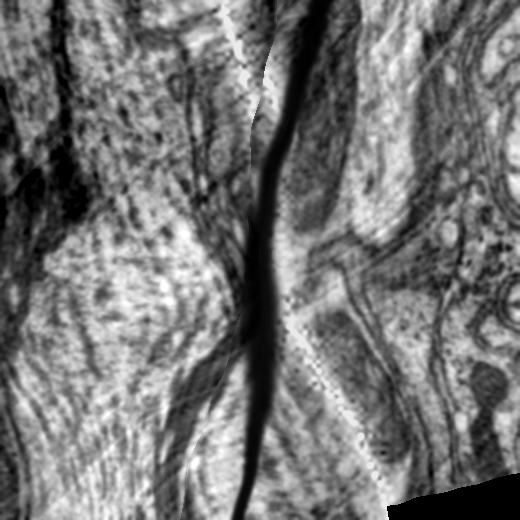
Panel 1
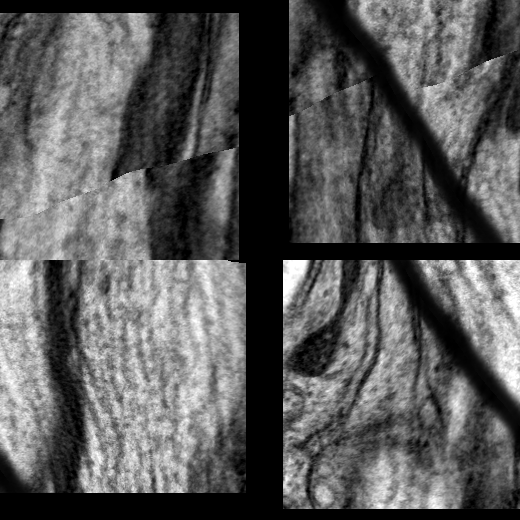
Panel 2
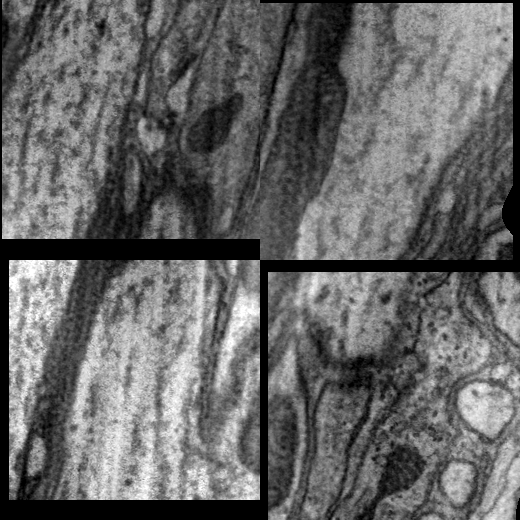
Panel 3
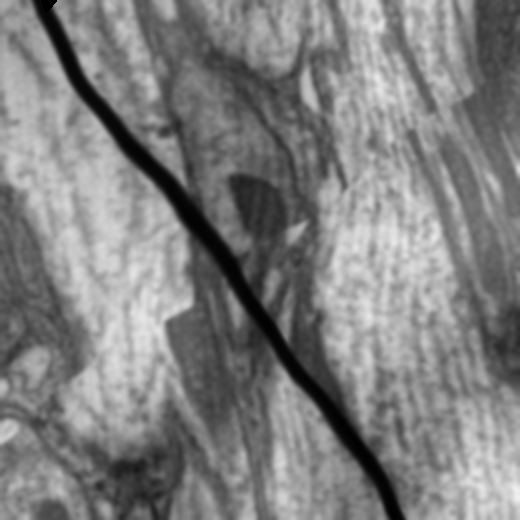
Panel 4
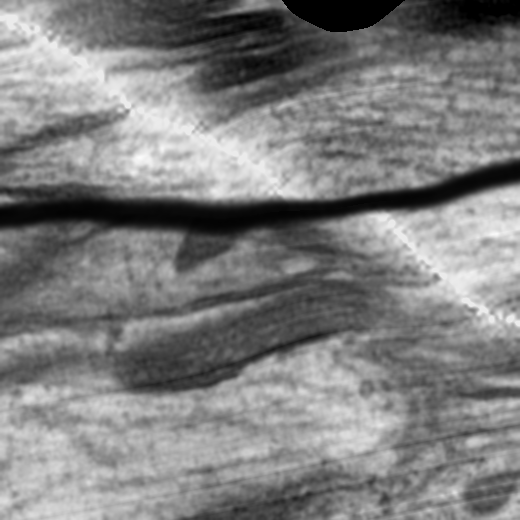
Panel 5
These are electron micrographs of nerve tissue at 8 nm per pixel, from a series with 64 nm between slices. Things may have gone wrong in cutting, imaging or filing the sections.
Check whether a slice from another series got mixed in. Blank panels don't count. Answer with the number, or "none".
none

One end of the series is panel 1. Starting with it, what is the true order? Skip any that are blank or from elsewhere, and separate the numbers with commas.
1, 2, 3, 5, 4

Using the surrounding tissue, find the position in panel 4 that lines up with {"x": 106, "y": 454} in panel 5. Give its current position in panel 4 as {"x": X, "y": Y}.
{"x": 81, "y": 115}

